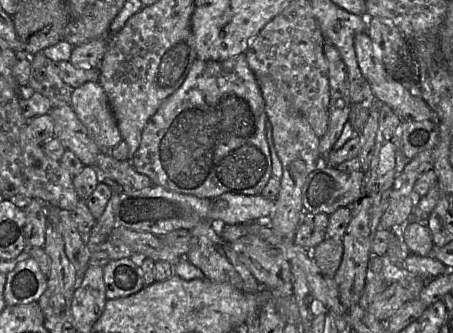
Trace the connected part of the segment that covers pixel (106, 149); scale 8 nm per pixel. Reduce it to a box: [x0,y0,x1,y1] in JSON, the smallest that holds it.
[71,81,123,153]

